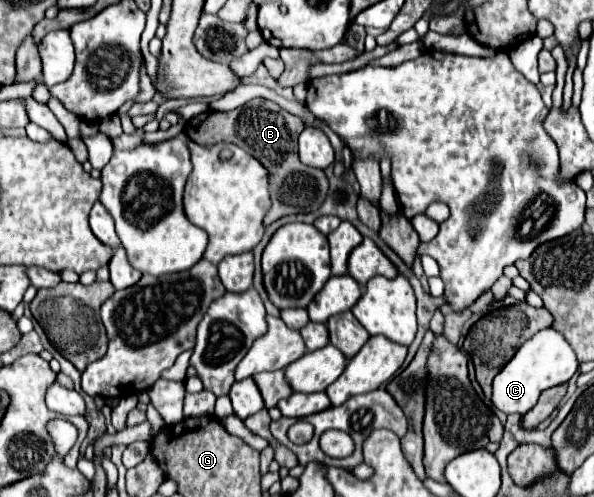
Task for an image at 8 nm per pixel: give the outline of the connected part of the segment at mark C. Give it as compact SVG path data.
M552 326L544 328L542 332L536 332L534 338L530 338L526 344L522 344L514 358L502 368L498 378L494 378L492 402L498 410L506 414L526 414L538 402L544 390L568 382L578 370L578 366L578 358L570 342L566 342L564 334L554 330Z

